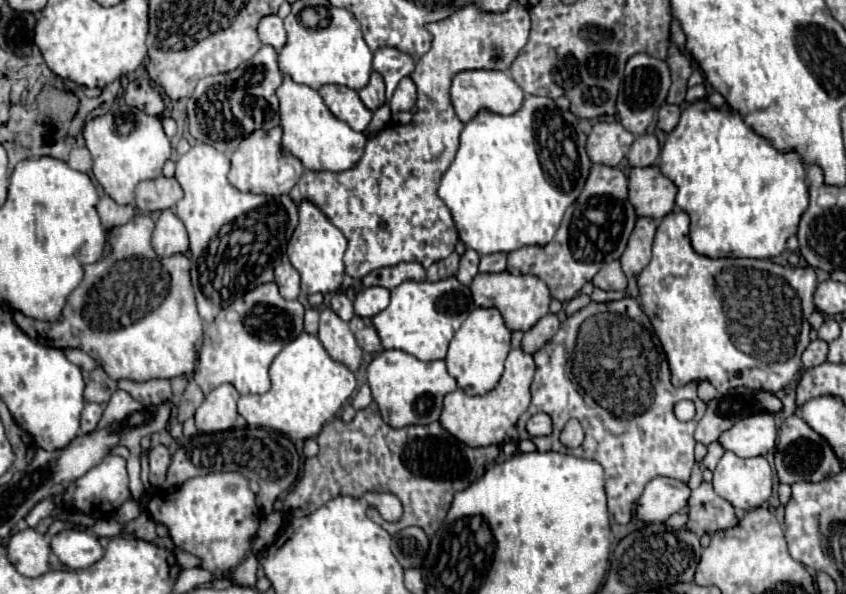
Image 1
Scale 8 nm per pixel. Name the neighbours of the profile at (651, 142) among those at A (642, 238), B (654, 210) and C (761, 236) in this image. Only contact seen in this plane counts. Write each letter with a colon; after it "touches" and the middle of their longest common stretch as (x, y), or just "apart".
A: apart
B: touches (643, 166)
C: touches (659, 154)

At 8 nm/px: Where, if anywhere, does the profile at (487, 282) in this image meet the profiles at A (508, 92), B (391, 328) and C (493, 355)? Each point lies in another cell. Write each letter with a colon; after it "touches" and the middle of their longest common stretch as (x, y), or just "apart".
A: apart
B: touches (471, 296)
C: touches (499, 311)

